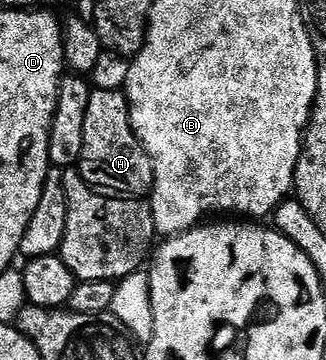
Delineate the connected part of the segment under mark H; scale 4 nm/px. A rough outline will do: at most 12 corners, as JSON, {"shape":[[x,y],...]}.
{"shape":[[88,119],[77,171],[150,197],[153,162],[126,119]]}

